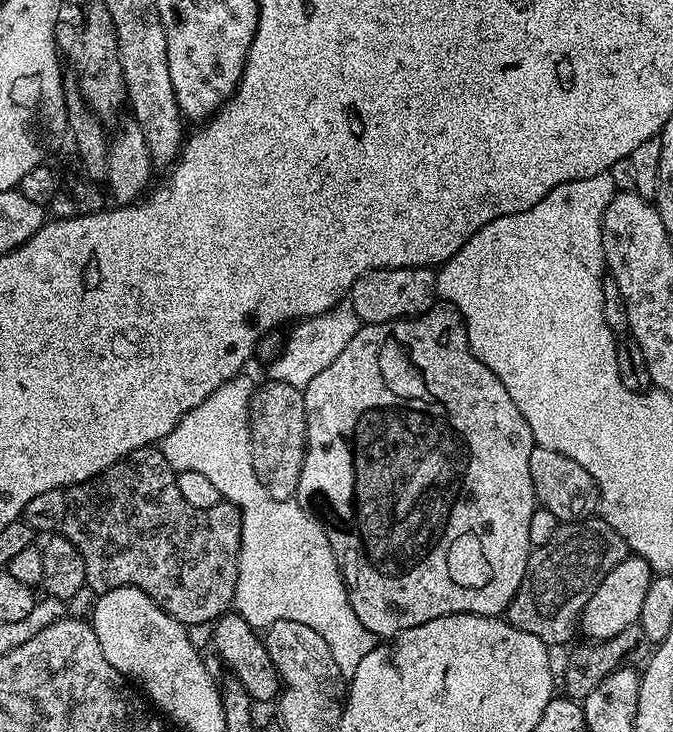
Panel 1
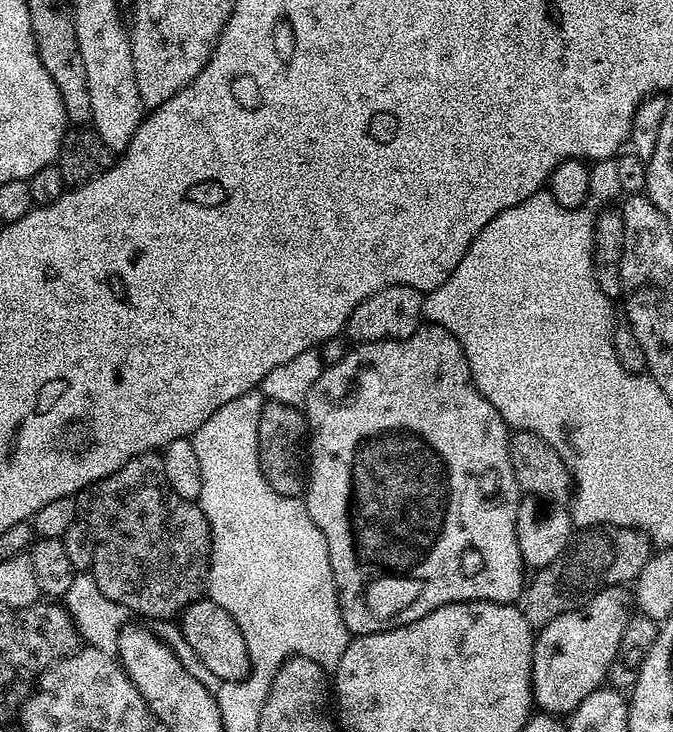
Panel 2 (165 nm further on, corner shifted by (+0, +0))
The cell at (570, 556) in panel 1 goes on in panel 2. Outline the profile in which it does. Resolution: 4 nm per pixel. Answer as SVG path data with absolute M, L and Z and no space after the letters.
M601 526L577 531L570 547L545 568L535 569L533 576L536 577L527 581L522 593L522 611L526 622L539 630L558 618L558 614L583 609L588 599L603 588L631 585L642 566L646 566L649 555L649 541L634 528Z

